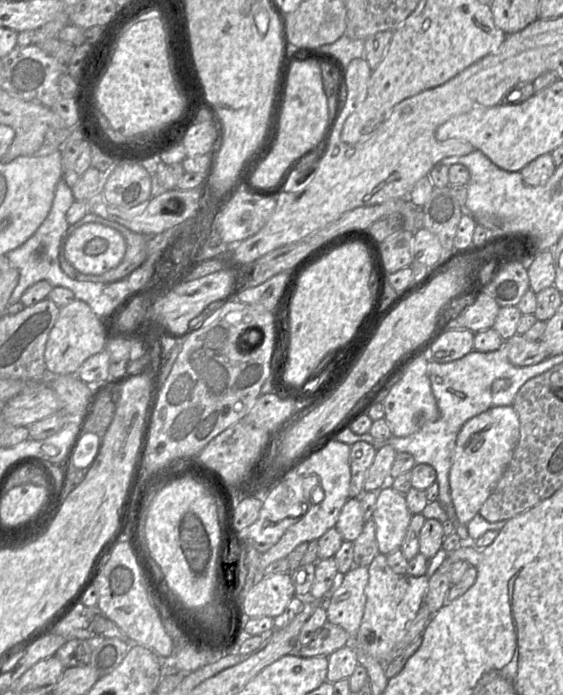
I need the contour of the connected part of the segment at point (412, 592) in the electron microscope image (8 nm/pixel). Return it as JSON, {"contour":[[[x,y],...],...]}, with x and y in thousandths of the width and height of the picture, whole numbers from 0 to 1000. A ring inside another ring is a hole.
{"contour":[[[671,797],[654,814],[655,836],[648,846],[647,883],[632,915],[618,927],[631,932],[632,944],[634,938],[654,940],[675,953],[691,945],[755,868],[762,835],[758,827],[734,830],[702,824],[691,816],[686,800]]]}

